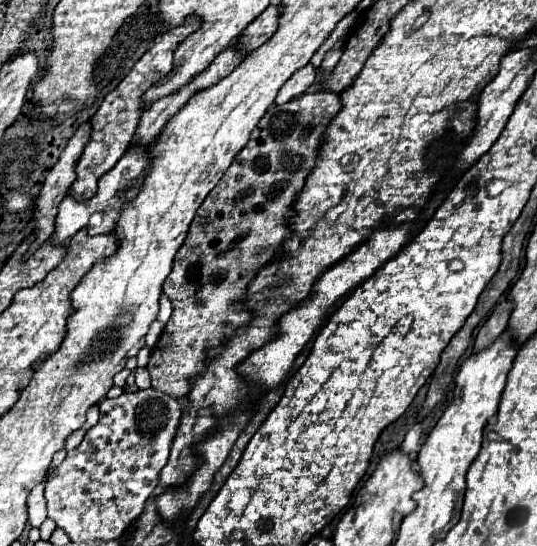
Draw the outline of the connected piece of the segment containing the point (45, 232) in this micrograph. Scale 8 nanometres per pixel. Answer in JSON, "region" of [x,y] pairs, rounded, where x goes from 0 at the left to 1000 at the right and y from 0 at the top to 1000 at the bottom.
{"region":[[[158,223],[143,234],[143,242],[132,249],[125,260],[121,275],[114,278],[110,297],[91,311],[73,366],[69,366],[69,385],[65,385],[65,425],[69,425],[69,443],[58,447],[54,458],[65,458],[73,447],[95,436],[102,421],[102,399],[106,399],[106,381],[114,366],[125,359],[132,337],[140,333],[140,300],[166,256],[169,227]]]}

